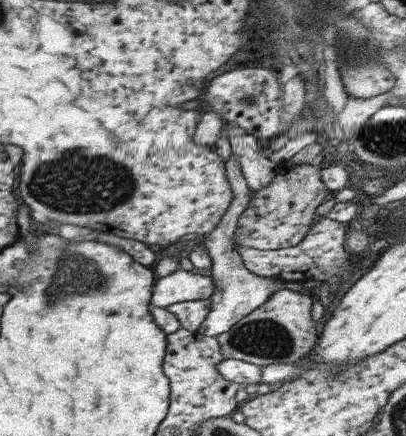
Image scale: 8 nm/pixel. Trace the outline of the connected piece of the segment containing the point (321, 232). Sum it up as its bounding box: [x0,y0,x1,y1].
[237,216,351,282]

